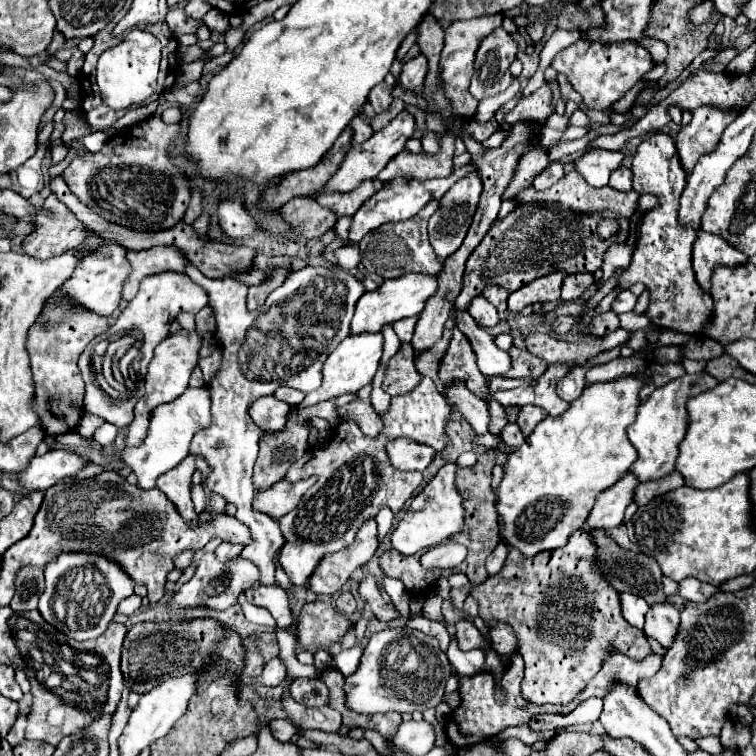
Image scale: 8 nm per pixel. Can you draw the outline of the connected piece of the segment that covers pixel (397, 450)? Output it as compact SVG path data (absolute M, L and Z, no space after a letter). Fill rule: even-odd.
M396 438L386 446L386 454L396 470L424 470L434 456L434 448L414 440Z

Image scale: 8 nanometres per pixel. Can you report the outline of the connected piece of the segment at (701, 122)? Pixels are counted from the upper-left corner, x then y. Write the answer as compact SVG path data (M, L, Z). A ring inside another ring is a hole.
M698 108L692 122L684 126L676 136L676 150L686 174L696 166L700 156L714 152L724 128L734 120L726 112L714 112L714 108Z

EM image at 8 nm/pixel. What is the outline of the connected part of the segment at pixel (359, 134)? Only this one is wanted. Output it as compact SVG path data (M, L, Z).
M356 116L356 118L350 122L350 128L354 128L352 134L354 134L356 142L364 142L366 138L372 136L372 128L370 128L370 124L364 122L360 116Z

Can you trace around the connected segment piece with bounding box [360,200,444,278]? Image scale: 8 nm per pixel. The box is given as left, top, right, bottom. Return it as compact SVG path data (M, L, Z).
M430 200L416 216L410 220L398 222L398 224L384 224L382 228L370 232L370 236L364 236L360 242L360 254L362 254L362 268L366 272L378 274L382 278L398 278L408 272L422 272L430 276L438 276L444 270L444 264L434 256L434 250L428 242L428 218L438 210L438 200Z

